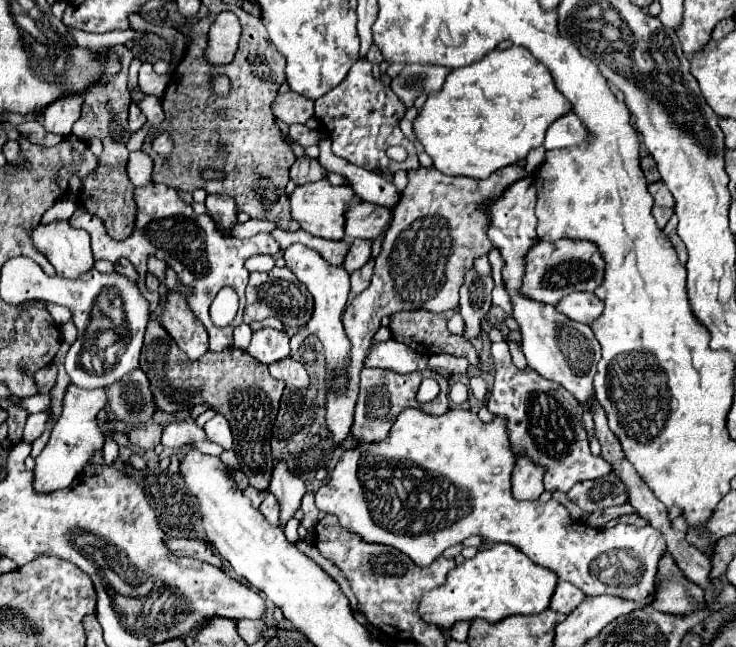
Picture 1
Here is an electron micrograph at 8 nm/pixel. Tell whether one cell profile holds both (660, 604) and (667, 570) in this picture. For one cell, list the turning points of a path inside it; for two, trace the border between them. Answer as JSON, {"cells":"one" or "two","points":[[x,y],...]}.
{"cells":"one","points":[[672,590]]}

